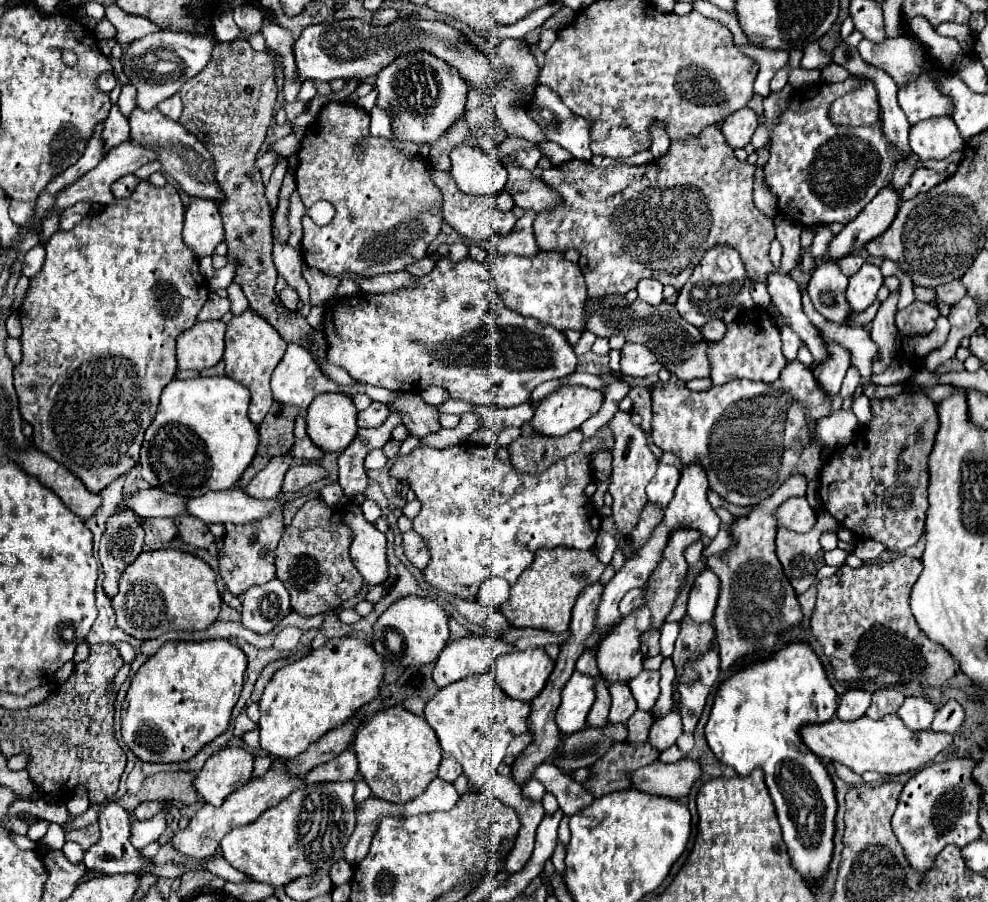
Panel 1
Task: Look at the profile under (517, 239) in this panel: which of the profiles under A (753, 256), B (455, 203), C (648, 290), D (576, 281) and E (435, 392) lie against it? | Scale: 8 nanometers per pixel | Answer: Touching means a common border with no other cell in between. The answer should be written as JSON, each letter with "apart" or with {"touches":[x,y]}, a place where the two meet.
{"A":{"touches":[534,233]},"B":{"touches":[509,231]},"C":"apart","D":{"touches":[520,255]},"E":"apart"}

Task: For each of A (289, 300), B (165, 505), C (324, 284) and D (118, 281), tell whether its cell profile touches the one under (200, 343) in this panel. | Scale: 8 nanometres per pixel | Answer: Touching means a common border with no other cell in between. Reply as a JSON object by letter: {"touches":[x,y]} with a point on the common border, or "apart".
{"A":"apart","B":"apart","C":"apart","D":{"touches":[175,344]}}

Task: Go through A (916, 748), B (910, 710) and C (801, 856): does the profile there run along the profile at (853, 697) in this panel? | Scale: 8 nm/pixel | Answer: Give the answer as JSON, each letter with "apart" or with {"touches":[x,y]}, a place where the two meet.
{"A":{"touches":[849,721]},"B":"apart","C":{"touches":[837,707]}}

